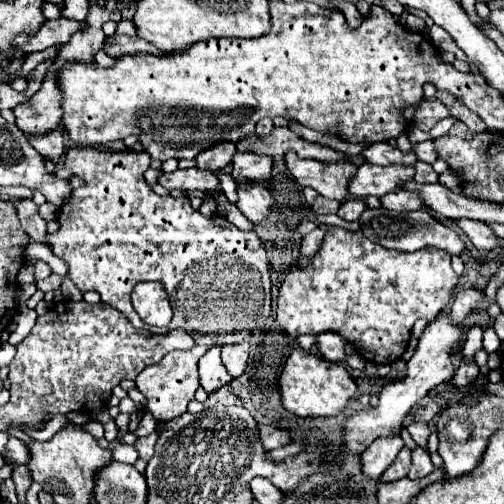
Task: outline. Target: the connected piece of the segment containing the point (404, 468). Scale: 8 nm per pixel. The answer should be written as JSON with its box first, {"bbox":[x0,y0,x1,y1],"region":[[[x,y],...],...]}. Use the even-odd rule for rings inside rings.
{"bbox":[381,448,411,482],"region":[[[401,448],[401,452],[397,454],[393,466],[389,466],[385,470],[385,474],[381,476],[381,482],[391,482],[391,480],[399,480],[399,478],[407,476],[409,464],[411,464],[411,450],[409,448]]]}

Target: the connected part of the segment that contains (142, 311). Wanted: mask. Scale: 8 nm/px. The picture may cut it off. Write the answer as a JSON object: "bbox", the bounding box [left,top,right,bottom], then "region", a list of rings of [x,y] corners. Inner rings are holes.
{"bbox":[133,282,171,326],"region":[[[141,282],[133,290],[133,308],[149,326],[167,326],[171,322],[171,304],[159,282]]]}

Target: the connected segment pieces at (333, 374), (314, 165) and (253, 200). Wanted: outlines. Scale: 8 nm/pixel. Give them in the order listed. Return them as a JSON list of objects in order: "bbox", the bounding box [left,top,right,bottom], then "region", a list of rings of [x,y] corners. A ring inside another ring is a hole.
[{"bbox":[279,350,357,416],"region":[[[293,350],[285,362],[283,374],[279,378],[279,388],[283,396],[285,410],[297,416],[337,416],[345,410],[347,402],[355,398],[357,384],[343,364],[323,360],[305,350]]]},{"bbox":[285,152,357,200],"region":[[[293,152],[285,156],[287,168],[293,174],[293,178],[301,186],[315,188],[321,196],[333,198],[333,200],[347,200],[349,198],[349,178],[357,174],[355,164],[325,164],[319,160],[301,160]]]},{"bbox":[237,186,273,222],"region":[[[237,186],[237,208],[253,222],[263,222],[273,208],[273,196],[263,186]]]}]

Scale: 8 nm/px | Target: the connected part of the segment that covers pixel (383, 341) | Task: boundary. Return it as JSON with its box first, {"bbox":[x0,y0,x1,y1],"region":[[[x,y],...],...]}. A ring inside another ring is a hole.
{"bbox":[277,226,457,366],"region":[[[329,226],[325,242],[313,254],[313,258],[299,256],[297,264],[287,272],[277,298],[277,322],[279,328],[289,336],[297,338],[301,334],[321,334],[335,332],[343,336],[357,354],[367,362],[377,366],[393,364],[399,360],[409,344],[411,328],[419,318],[433,320],[441,310],[447,308],[453,288],[457,284],[457,274],[451,268],[451,254],[437,248],[423,248],[411,254],[387,250],[371,240],[367,240],[361,230],[351,232],[341,226]]]}

